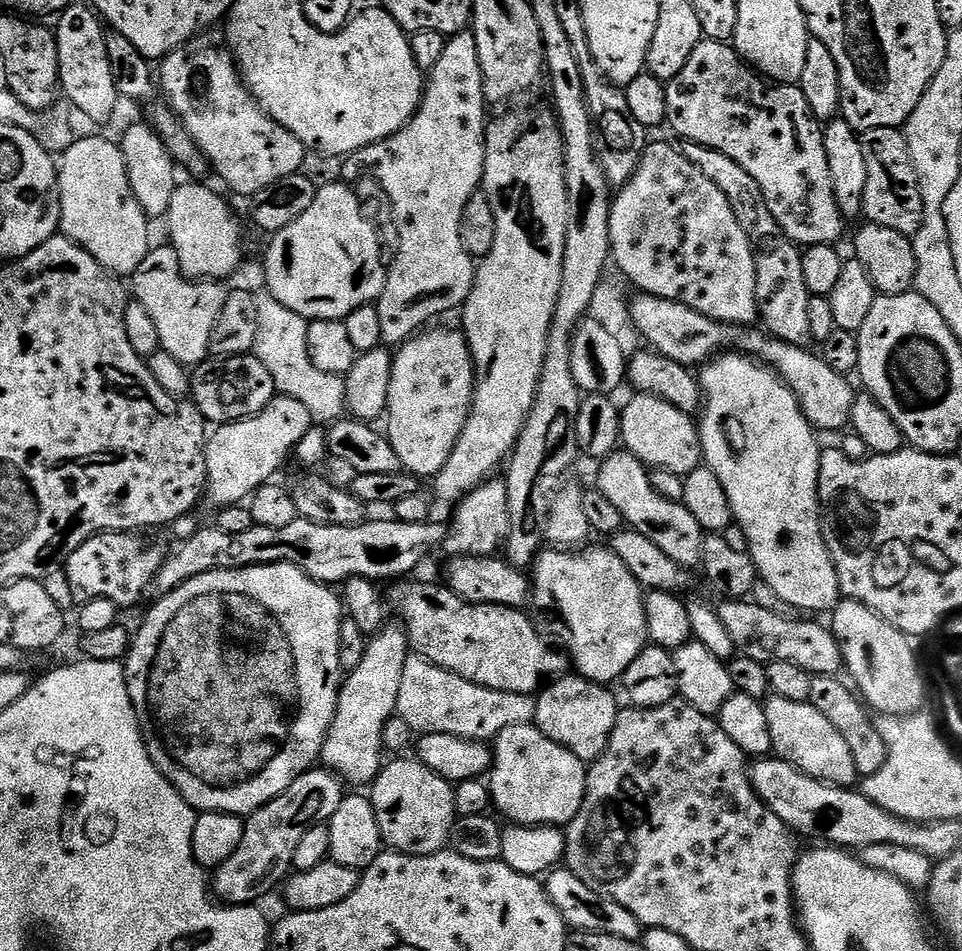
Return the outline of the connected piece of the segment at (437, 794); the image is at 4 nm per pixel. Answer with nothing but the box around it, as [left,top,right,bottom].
[370,758,457,856]

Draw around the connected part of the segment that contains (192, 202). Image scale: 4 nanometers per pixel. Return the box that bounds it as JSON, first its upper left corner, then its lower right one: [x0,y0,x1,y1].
[166,182,240,282]

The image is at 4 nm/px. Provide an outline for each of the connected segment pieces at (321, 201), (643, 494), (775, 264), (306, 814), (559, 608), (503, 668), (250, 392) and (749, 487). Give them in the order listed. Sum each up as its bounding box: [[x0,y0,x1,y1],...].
[[264,182,400,322],[598,450,705,570],[683,142,814,349],[210,766,344,906],[530,547,649,685],[390,582,570,696],[190,354,278,425],[698,350,842,613]]

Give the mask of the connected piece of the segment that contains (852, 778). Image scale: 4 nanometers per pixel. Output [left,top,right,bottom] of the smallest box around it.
[764,695,857,789]

